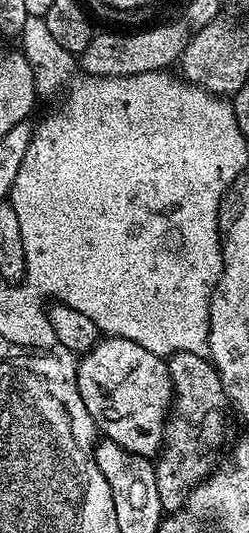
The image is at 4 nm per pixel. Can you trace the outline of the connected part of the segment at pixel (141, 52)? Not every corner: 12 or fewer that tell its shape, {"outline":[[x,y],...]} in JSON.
{"outline":[[179,23],[96,32],[79,57],[88,76],[174,66],[189,43]]}

